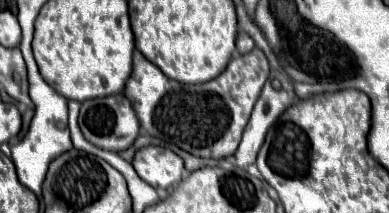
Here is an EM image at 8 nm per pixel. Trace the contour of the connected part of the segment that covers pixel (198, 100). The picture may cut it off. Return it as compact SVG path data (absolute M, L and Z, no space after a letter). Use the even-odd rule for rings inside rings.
M258 48L250 50L248 54L234 56L220 76L204 84L180 84L176 80L168 80L136 50L132 74L122 94L130 100L140 120L142 132L164 142L176 144L192 156L218 160L236 152L242 130L266 80L268 60Z

